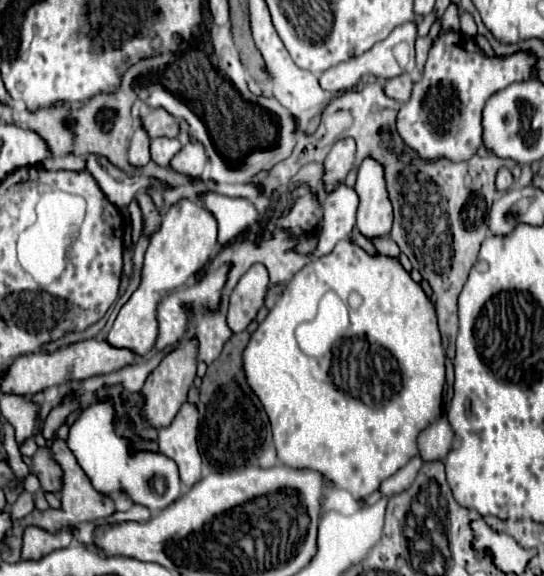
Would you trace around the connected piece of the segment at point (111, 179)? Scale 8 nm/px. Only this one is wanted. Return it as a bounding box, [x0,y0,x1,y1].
[85,155,157,209]

